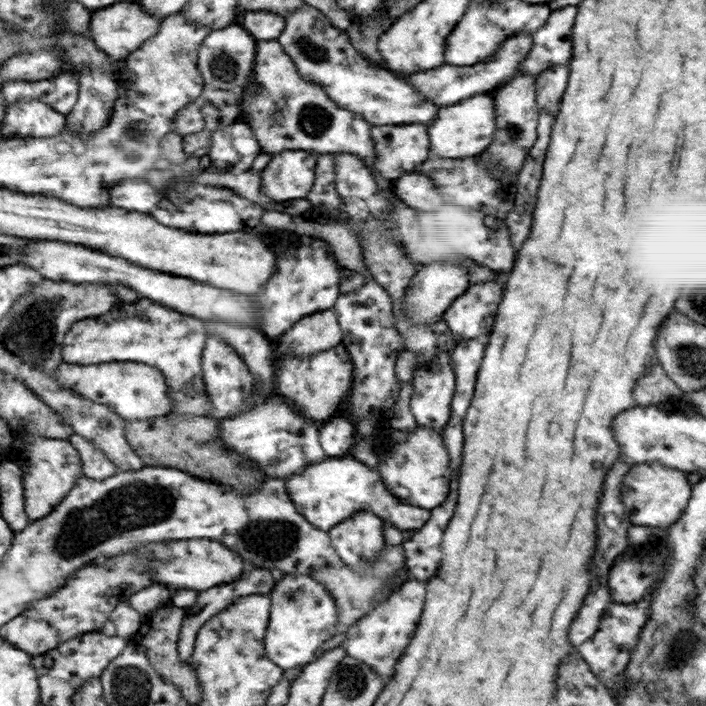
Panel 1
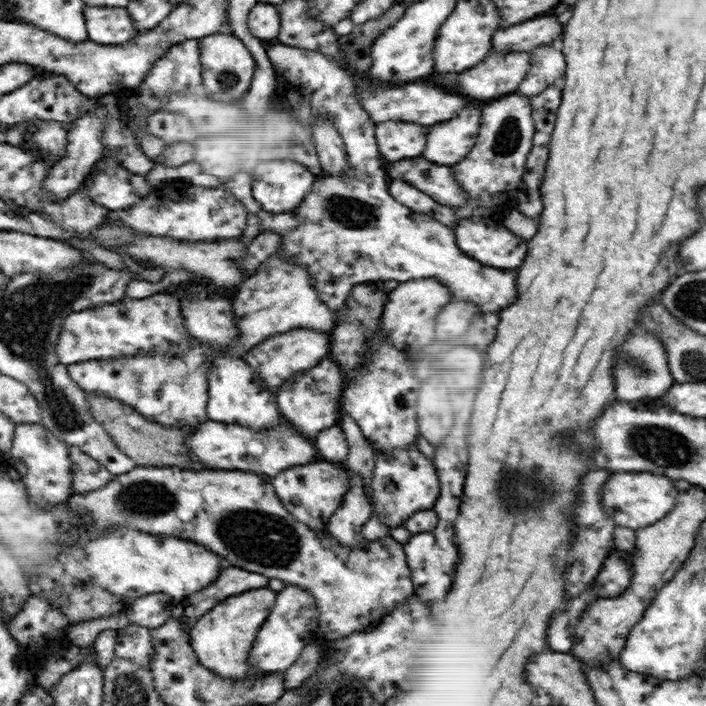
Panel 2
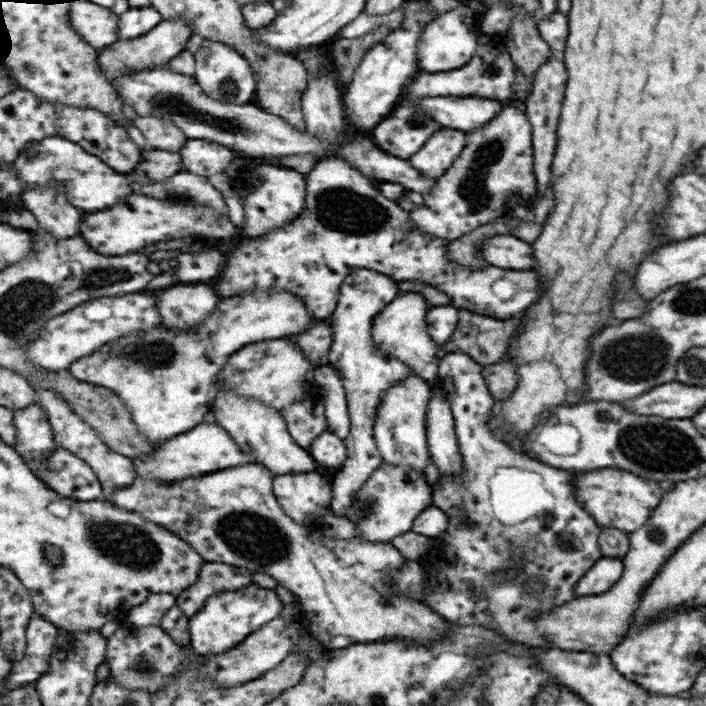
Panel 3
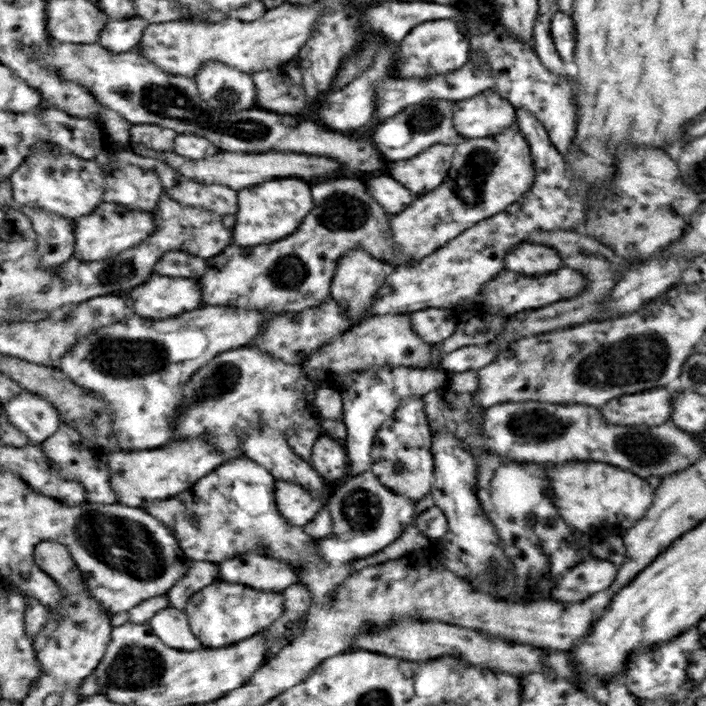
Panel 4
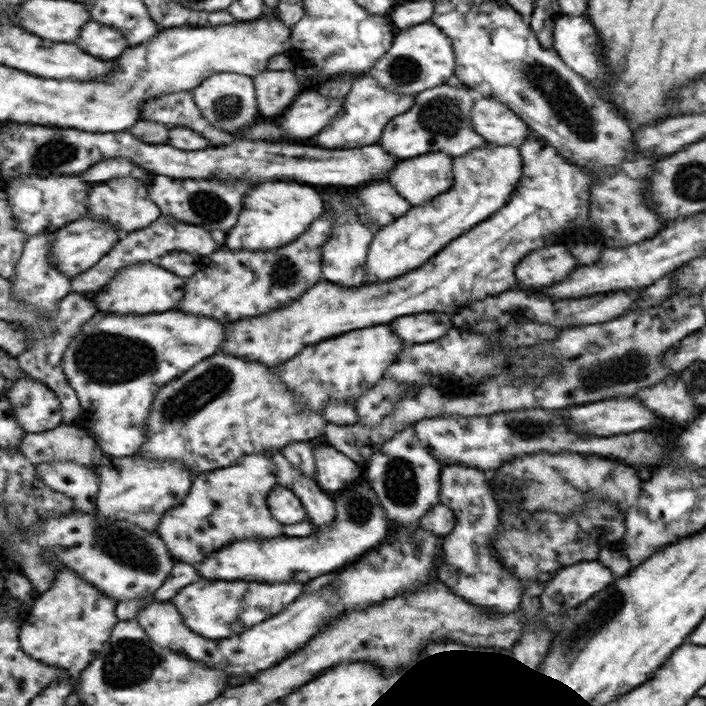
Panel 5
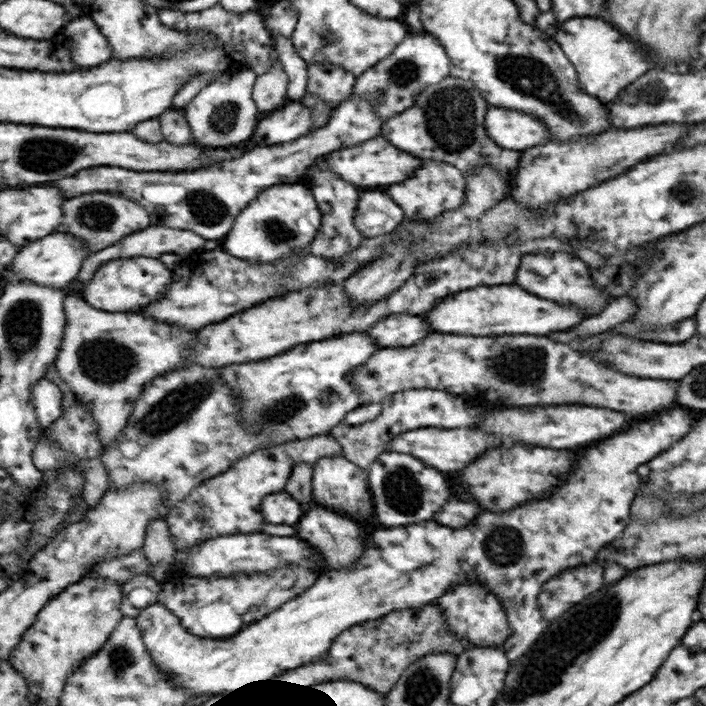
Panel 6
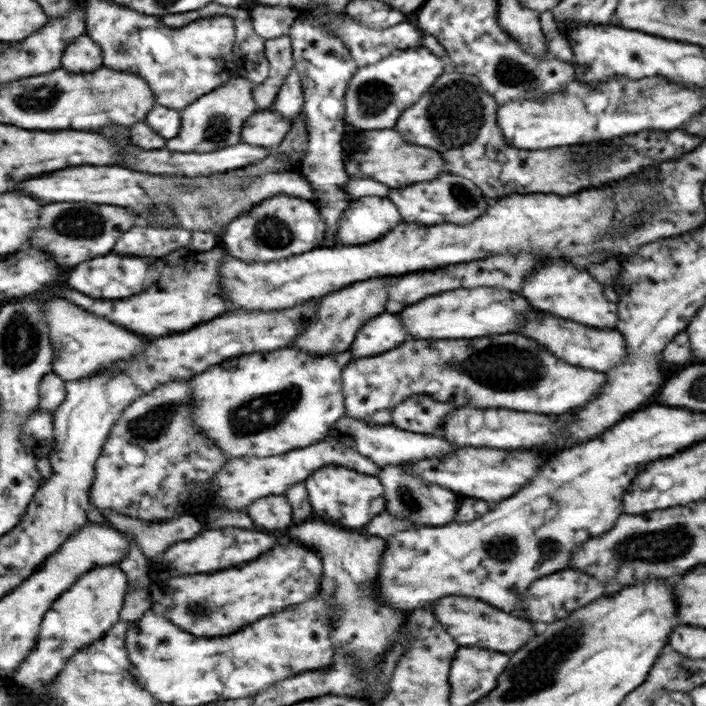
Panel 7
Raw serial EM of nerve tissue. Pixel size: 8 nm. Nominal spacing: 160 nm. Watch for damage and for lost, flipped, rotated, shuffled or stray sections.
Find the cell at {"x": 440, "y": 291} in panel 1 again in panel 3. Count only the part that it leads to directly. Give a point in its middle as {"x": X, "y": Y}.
{"x": 401, "y": 331}

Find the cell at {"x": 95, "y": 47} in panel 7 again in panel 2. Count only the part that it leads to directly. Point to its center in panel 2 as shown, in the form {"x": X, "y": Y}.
{"x": 149, "y": 13}

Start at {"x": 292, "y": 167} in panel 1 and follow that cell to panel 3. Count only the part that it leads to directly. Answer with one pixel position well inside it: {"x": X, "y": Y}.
{"x": 275, "y": 196}

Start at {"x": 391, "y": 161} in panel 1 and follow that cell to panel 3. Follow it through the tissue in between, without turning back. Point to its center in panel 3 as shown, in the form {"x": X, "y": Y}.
{"x": 406, "y": 130}

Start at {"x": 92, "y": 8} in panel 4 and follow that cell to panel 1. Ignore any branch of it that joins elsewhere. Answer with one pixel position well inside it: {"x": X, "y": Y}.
{"x": 120, "y": 30}

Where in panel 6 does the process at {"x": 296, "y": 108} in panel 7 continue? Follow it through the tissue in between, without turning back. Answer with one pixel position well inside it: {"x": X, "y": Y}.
{"x": 296, "y": 68}

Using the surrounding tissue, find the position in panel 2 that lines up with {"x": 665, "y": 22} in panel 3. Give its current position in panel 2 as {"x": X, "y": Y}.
{"x": 665, "y": 22}

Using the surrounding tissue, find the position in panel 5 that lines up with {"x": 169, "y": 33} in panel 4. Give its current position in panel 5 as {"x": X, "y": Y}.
{"x": 169, "y": 33}

